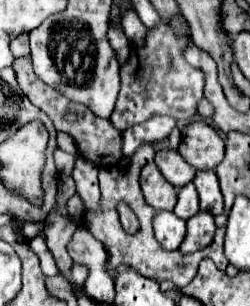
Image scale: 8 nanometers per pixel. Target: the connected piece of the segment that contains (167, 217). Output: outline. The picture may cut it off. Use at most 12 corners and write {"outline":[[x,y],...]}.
{"outline":[[174,212],[154,216],[154,234],[166,250],[178,250],[186,222]]}

